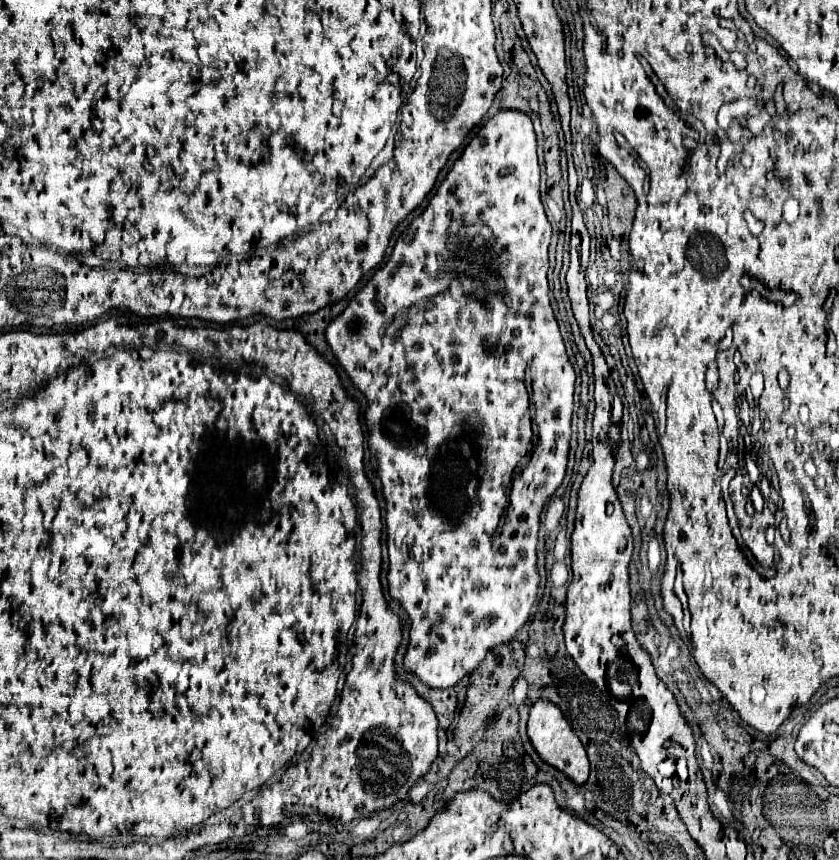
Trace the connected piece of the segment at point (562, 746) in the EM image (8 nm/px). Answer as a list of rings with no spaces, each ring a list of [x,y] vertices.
[[[545,699],[545,701],[537,701],[531,707],[529,723],[527,723],[527,735],[529,735],[535,751],[539,753],[539,757],[545,763],[563,771],[577,785],[583,785],[587,781],[587,777],[589,777],[589,759],[587,759],[585,747],[581,745],[581,741],[577,739],[577,735],[573,733],[571,725],[569,725],[569,721],[565,719],[565,715],[561,715],[561,709],[555,703],[549,703]]]

